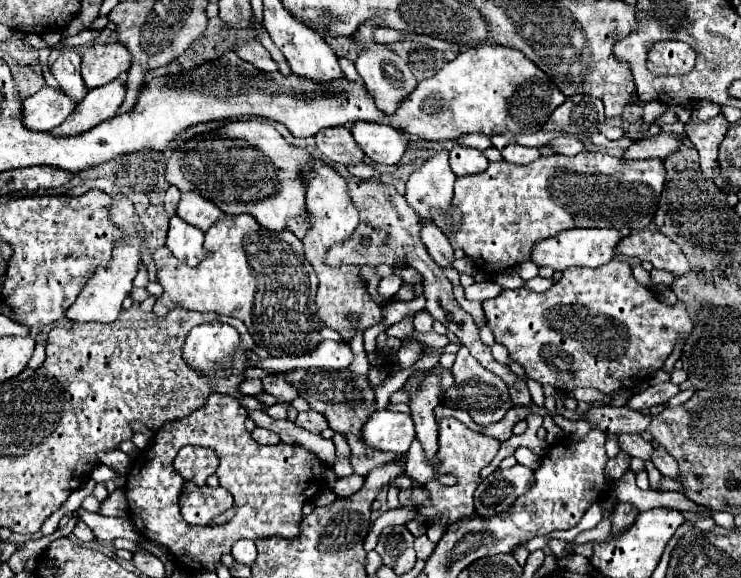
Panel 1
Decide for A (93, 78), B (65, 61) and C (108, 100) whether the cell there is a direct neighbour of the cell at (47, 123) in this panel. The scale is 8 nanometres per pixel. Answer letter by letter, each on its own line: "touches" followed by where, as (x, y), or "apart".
A: apart
B: touches (68, 95)
C: touches (66, 118)

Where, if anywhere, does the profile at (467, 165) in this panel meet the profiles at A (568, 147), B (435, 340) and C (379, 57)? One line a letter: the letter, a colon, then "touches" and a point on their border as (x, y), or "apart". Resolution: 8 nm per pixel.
A: apart
B: apart
C: apart

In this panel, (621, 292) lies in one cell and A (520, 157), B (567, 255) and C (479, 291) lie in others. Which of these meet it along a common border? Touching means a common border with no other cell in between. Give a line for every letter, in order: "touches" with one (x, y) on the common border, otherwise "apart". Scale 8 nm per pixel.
A: apart
B: touches (588, 267)
C: touches (493, 297)

